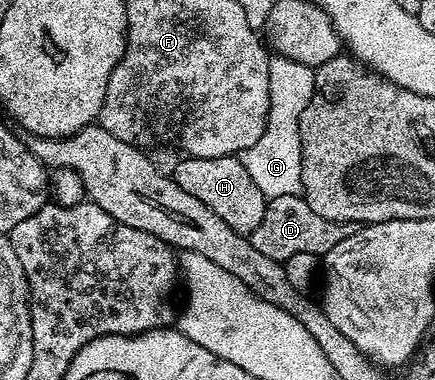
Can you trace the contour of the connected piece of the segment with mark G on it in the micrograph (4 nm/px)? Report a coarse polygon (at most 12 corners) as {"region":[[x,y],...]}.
{"region":[[275,55],[260,142],[241,157],[267,198],[302,195],[300,114],[314,69]]}

